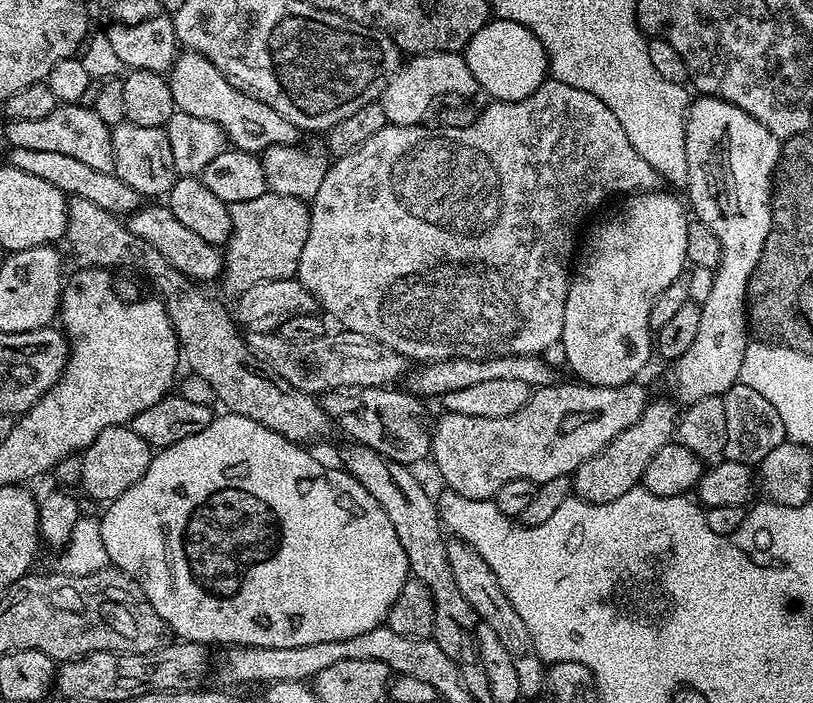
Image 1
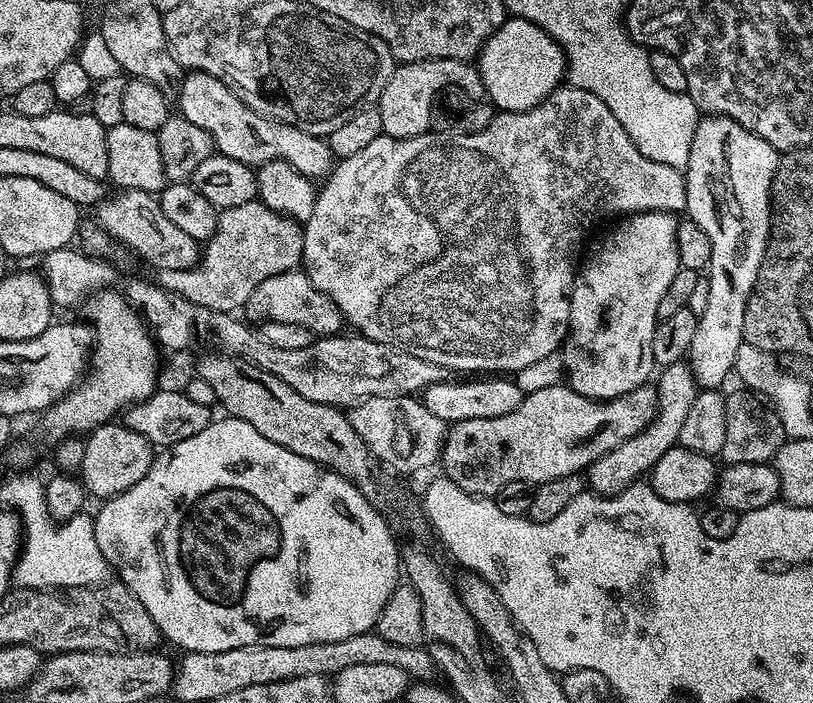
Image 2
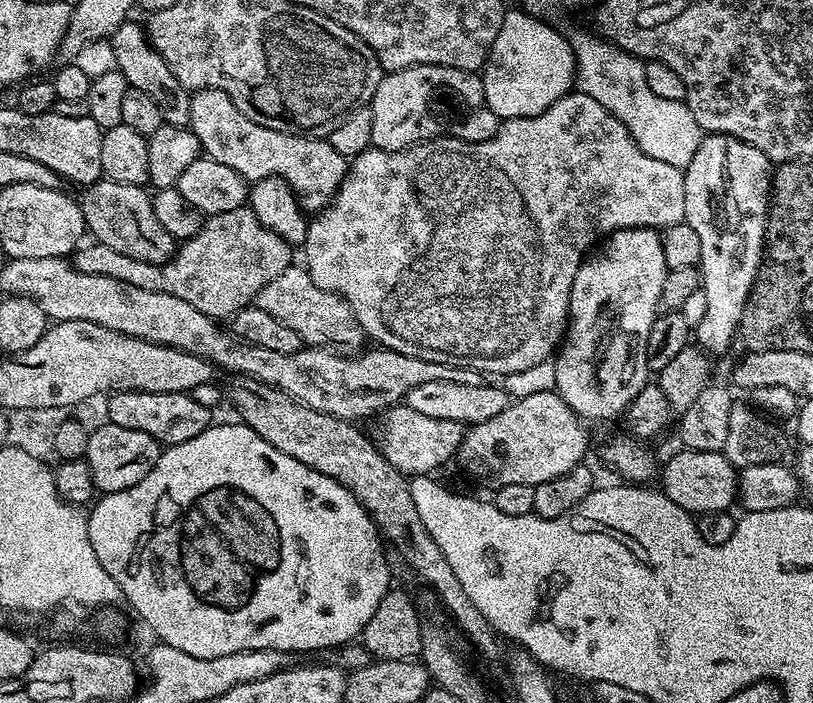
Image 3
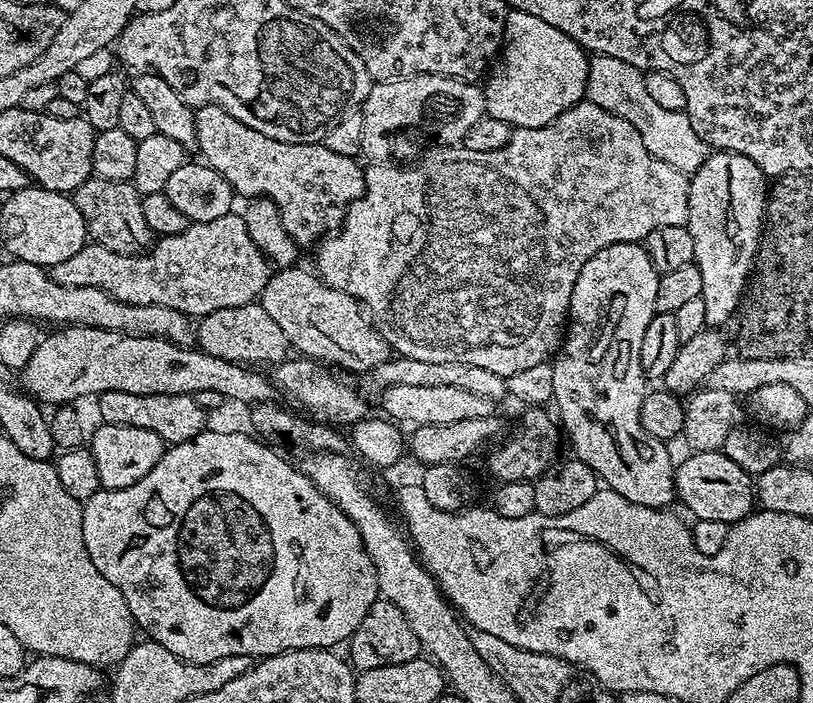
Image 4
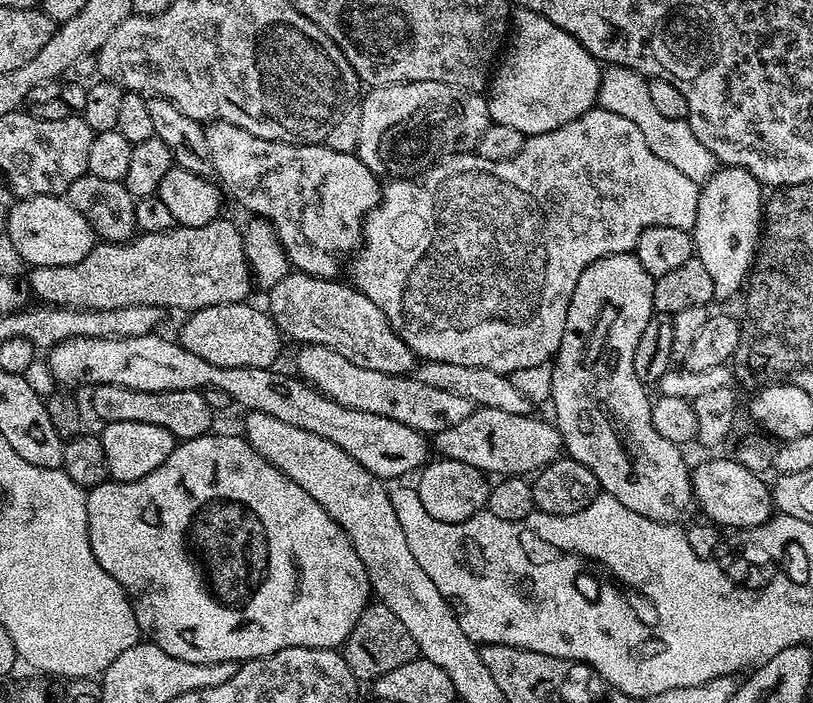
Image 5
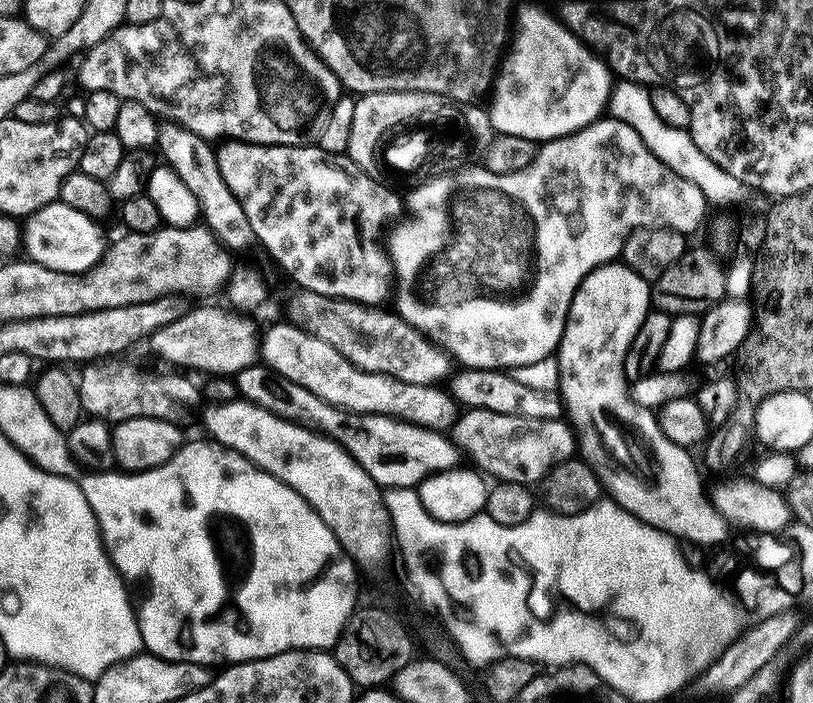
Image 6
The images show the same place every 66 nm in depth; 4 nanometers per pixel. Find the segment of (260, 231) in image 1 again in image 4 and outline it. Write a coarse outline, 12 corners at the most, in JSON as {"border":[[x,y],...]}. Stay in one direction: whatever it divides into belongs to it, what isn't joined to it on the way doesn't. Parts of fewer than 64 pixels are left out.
{"border":[[243,215],[135,256],[89,242],[50,275],[189,318],[259,301],[273,271]]}

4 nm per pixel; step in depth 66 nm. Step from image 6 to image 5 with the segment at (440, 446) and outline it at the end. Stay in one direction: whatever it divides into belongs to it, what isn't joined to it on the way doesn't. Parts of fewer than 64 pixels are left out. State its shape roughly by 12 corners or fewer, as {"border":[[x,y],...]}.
{"border":[[161,334],[47,349],[57,385],[217,388],[328,439],[384,482],[430,460],[421,433]]}

